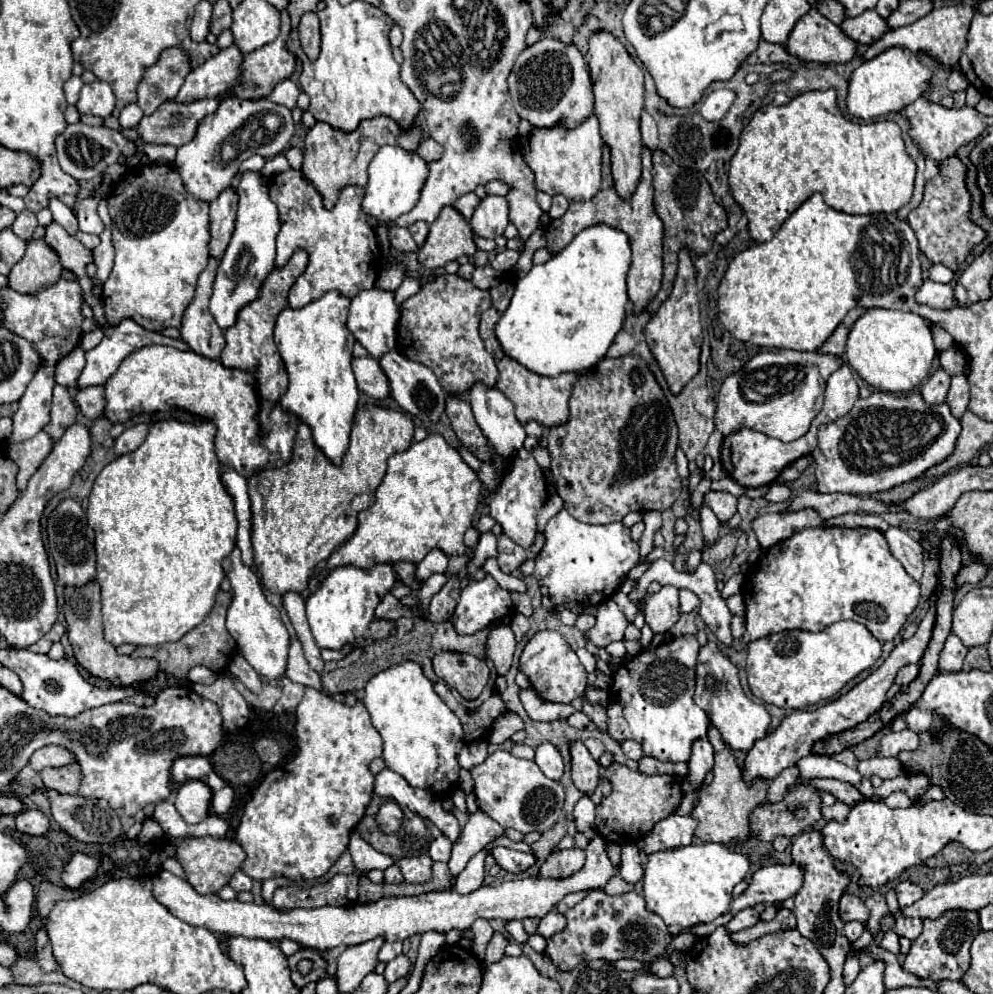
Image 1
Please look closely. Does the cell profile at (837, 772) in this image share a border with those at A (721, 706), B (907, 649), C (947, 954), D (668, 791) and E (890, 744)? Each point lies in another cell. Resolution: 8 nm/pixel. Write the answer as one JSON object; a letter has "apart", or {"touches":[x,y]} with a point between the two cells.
{"A":"apart","B":{"touches":[803,757]},"C":"apart","D":"apart","E":"apart"}

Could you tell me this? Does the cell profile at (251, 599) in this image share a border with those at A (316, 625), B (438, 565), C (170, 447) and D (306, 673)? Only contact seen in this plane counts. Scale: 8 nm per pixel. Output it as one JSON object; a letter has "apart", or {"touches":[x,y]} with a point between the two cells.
{"A":"apart","B":"apart","C":{"touches":[223,559]},"D":{"touches":[288,656]}}

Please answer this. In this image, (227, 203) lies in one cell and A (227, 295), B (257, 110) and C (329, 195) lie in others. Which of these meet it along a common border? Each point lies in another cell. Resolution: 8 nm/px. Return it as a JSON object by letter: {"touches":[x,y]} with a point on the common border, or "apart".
{"A":{"touches":[234,220]},"B":{"touches":[220,192]},"C":"apart"}

